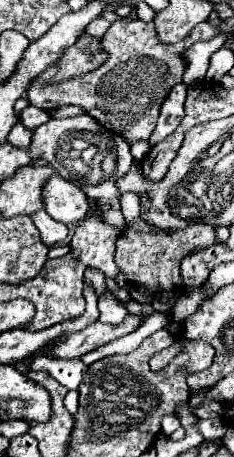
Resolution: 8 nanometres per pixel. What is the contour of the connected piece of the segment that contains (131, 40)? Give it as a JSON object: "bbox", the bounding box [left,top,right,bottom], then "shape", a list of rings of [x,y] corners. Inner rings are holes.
{"bbox":[28,19,218,143],"shape":[[[122,19],[106,31],[100,39],[102,51],[108,53],[108,59],[90,73],[82,77],[70,77],[66,81],[54,83],[52,77],[58,73],[58,65],[49,65],[48,69],[34,79],[28,87],[28,99],[34,107],[44,111],[54,111],[62,105],[80,105],[106,129],[126,137],[130,143],[148,139],[156,127],[162,101],[168,97],[170,89],[182,83],[186,71],[184,53],[198,41],[208,41],[218,35],[218,27],[208,21],[198,23],[192,33],[174,45],[164,45],[158,41],[154,23],[144,23],[140,19]]]}

